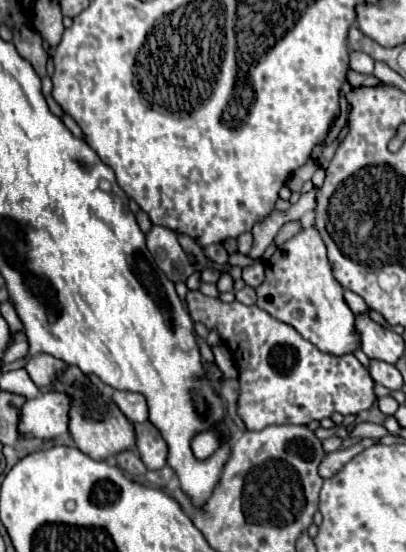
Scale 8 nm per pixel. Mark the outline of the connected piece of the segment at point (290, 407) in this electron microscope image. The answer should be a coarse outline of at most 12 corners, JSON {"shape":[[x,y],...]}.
{"shape":[[188,290],[238,366],[246,430],[368,410],[356,356]]}

